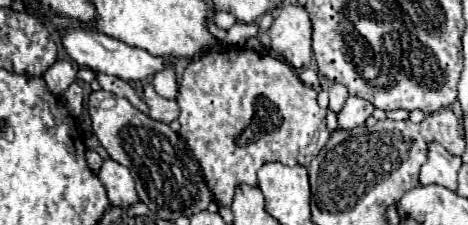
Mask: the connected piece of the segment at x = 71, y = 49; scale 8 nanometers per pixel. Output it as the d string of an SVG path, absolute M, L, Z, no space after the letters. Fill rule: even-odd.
M68 30L62 34L62 44L70 54L70 58L78 62L78 66L86 66L94 72L104 72L122 80L144 80L166 66L164 60L158 56L150 56L140 48L132 48L120 40L114 40L106 34L98 34L90 30Z

